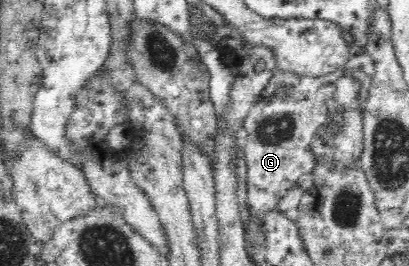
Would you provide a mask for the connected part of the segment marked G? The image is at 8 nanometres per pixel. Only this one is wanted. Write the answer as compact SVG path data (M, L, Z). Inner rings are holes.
M338 69L325 77L301 77L295 73L275 71L267 87L260 94L244 122L247 133L245 145L246 201L253 221L245 227L244 240L256 245L265 243L259 219L268 212L278 210L281 199L295 187L302 175L308 174L316 166L316 158L310 147L316 139L319 127L328 123L327 100L334 100L336 82L342 77L353 77L363 86L359 93L359 104L365 105L369 98L372 78L355 71L345 73Z

